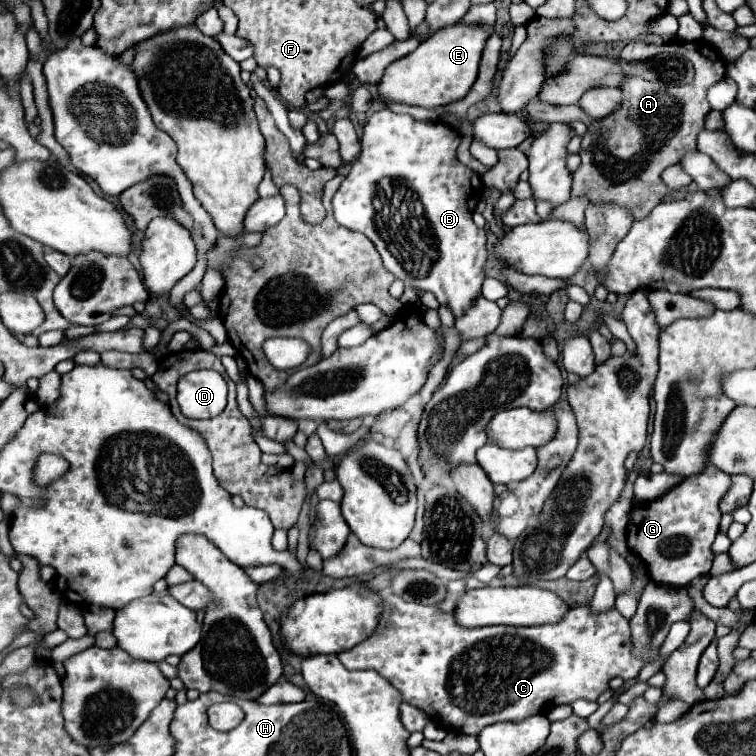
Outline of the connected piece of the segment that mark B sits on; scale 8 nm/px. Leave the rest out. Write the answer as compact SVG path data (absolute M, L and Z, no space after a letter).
M381 109L365 123L361 153L333 197L339 225L367 235L381 253L383 265L397 279L413 289L431 291L437 301L451 307L455 315L461 315L461 311L465 311L481 293L485 279L483 265L489 257L487 233L471 219L485 185L481 175L457 161L455 151L459 143L461 135L443 121L417 121L411 115L397 115L389 109Z

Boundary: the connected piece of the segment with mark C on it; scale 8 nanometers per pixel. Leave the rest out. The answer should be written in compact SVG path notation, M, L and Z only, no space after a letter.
M387 593L383 595L383 613L381 613L381 621L377 631L373 633L371 639L365 639L363 643L355 645L353 649L339 653L341 663L347 669L373 669L377 673L381 673L385 679L389 679L389 683L393 683L393 687L397 687L403 695L403 701L423 709L425 713L429 713L429 717L435 723L447 725L459 733L467 733L467 735L479 735L483 727L493 725L493 723L503 723L503 721L523 721L531 715L543 715L547 711L551 711L555 705L563 705L563 703L573 703L575 699L589 699L595 701L607 687L609 681L613 677L621 677L625 681L635 679L641 671L641 667L645 665L645 659L637 659L631 653L631 631L629 631L629 621L617 611L607 611L605 615L589 615L589 607L571 607L565 617L559 623L547 623L547 625L537 625L537 627L505 627L505 625L495 625L495 627L481 627L481 629L463 629L457 627L455 619L451 613L443 613L439 607L429 607L429 605L421 605L421 603L407 603L401 597Z

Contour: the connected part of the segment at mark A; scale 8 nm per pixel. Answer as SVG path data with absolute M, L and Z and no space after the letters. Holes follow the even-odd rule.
M631 41L623 47L619 59L623 59L627 63L639 63L639 61L647 61L649 57L655 57L665 51L675 51L693 63L693 67L695 67L693 83L691 85L677 85L677 87L669 89L665 85L659 85L657 81L653 83L653 81L645 81L641 77L627 75L621 85L621 93L623 93L621 105L611 115L593 121L581 139L581 151L579 151L581 165L573 173L575 185L573 185L571 197L587 195L589 201L621 203L623 207L629 207L633 211L635 219L645 219L653 211L653 207L657 207L659 203L665 201L667 195L673 195L677 191L685 191L685 187L683 189L669 189L663 183L661 173L669 165L675 165L677 161L681 161L681 157L685 153L697 151L697 135L701 133L705 117L711 111L711 105L707 101L707 89L725 77L725 63L713 45L709 45L709 43L683 43L683 41L671 41L671 43L663 43L663 45L649 45L645 41ZM645 137L657 137L657 149L647 147Z

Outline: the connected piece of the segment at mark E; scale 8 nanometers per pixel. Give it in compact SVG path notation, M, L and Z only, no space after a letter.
M457 23L435 31L425 41L421 41L413 53L387 67L381 83L377 85L379 99L417 105L425 109L435 109L459 101L469 93L477 79L481 53L491 35L491 31L485 29L485 25Z

